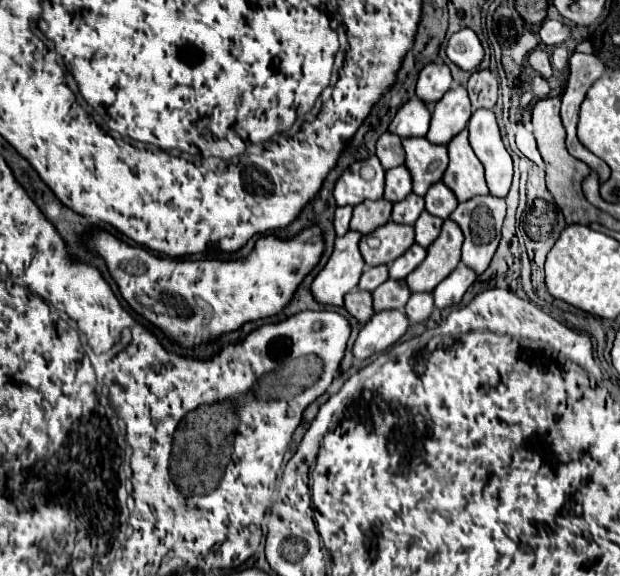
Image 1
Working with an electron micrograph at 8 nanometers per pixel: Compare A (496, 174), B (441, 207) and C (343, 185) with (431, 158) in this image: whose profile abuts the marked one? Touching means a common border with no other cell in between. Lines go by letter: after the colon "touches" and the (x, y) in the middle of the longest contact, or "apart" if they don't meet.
A: apart
B: touches (431, 186)
C: apart

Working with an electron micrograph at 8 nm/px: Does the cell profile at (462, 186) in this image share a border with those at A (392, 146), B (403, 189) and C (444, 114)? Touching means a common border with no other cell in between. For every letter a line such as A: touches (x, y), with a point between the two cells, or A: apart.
A: apart
B: apart
C: touches (455, 137)

